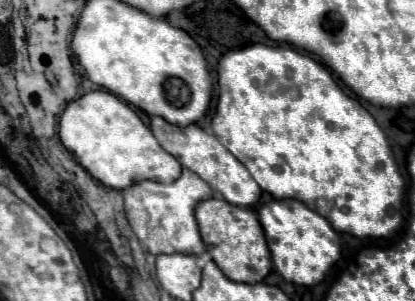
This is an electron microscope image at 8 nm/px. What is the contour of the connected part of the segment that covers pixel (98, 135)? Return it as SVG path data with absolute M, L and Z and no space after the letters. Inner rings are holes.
M93 90L67 104L59 120L59 138L75 154L79 164L101 184L123 190L139 180L173 182L181 176L181 164L161 148L151 130L127 102L105 90Z

